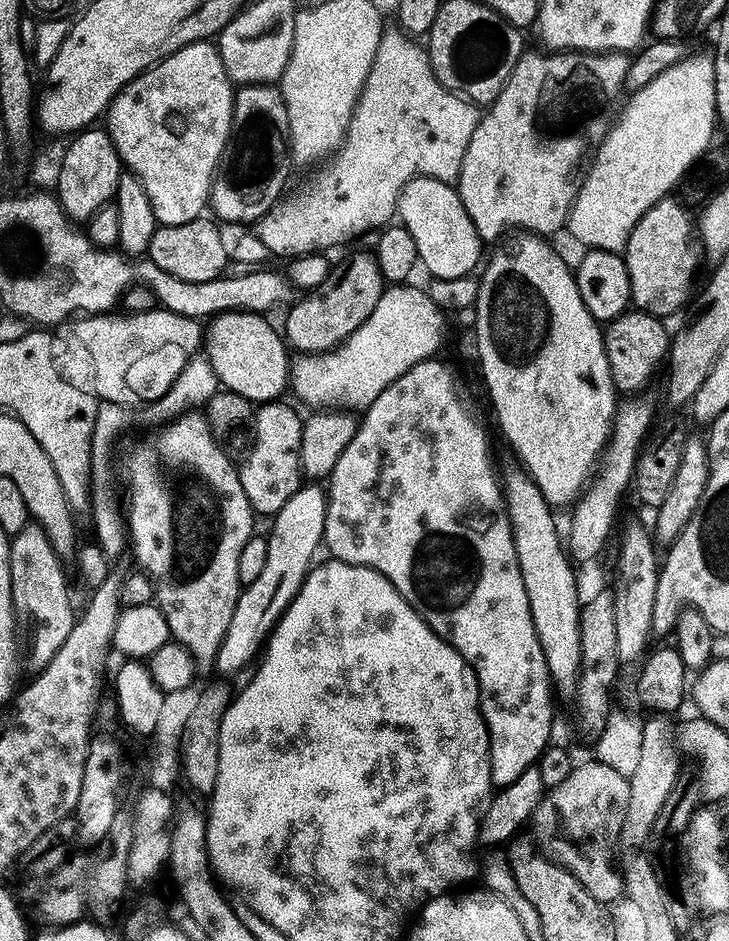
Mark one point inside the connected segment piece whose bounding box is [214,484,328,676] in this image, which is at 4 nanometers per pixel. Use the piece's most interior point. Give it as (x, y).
(297, 531)

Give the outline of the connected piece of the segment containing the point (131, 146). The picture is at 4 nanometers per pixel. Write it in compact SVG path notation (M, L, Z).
M196 40L192 44L187 44L182 50L170 54L160 63L152 65L152 67L140 73L140 75L135 76L112 100L112 105L108 107L106 113L106 121L108 120L108 124L106 123L107 134L114 142L123 167L140 180L140 184L145 190L146 198L149 199L149 204L153 208L157 225L188 223L191 220L197 219L201 215L200 211L205 211L208 202L208 191L212 189L212 181L218 171L218 165L221 163L222 157L230 144L233 103L234 85L231 78L226 74L226 66L220 57L220 49L215 43L208 40Z

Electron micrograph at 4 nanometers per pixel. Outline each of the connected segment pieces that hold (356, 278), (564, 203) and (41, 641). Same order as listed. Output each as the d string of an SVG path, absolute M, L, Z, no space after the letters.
M360 252L348 264L344 277L324 296L324 304L312 304L300 312L300 320L296 320L286 331L286 340L289 345L300 354L319 354L330 352L333 348L343 344L346 337L354 334L366 318L378 306L382 294L386 290L384 275L375 255Z
M562 52L559 54L544 54L544 57L540 60L540 65L536 68L536 80L513 78L506 82L504 89L496 95L496 99L490 105L490 110L488 111L492 112L479 117L474 134L464 151L458 181L458 191L465 210L467 210L469 217L473 220L473 225L485 241L502 235L507 228L529 228L532 231L529 233L532 234L548 234L544 232L556 232L559 228L563 229L565 227L573 199L578 191L577 185L575 183L572 185L572 179L576 176L576 167L579 166L580 159L583 158L584 151L588 148L588 143L591 140L593 142L603 140L604 135L612 127L614 117L618 112L616 99L625 91L623 79L626 76L629 61L629 57L622 52L589 52L587 54Z
M28 522L17 536L11 537L8 549L10 550L10 590L12 591L12 611L21 629L36 628L36 637L32 640L32 664L33 669L45 668L62 650L62 642L70 638L70 630L74 623L74 612L72 616L72 596L68 593L68 580L64 577L64 568L61 557L56 555L54 546L50 544L50 538L40 529L39 524Z

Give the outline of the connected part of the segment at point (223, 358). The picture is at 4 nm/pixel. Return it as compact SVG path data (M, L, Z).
M237 310L217 315L206 328L206 357L219 383L251 402L279 401L290 384L290 355L285 337L264 320L267 319L259 312Z

